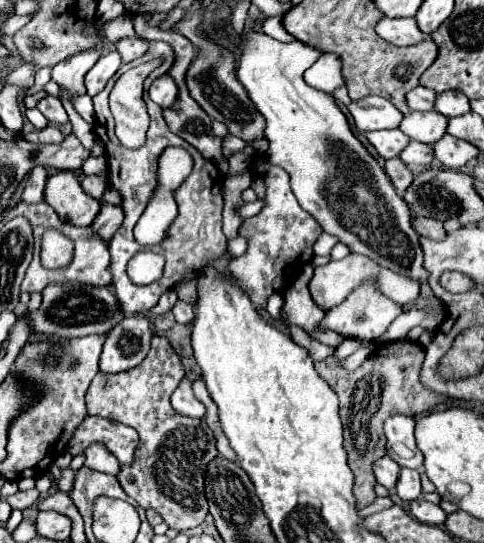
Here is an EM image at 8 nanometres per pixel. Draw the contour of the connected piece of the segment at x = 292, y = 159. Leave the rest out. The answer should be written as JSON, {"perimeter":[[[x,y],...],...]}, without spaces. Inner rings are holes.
{"perimeter":[[[244,31],[240,39],[242,39],[242,55],[236,75],[238,81],[244,85],[244,89],[248,91],[250,99],[254,101],[256,109],[266,119],[266,139],[270,141],[266,157],[270,159],[270,163],[276,163],[288,171],[292,191],[298,203],[304,207],[304,211],[308,211],[322,225],[326,233],[336,235],[342,243],[346,243],[352,249],[352,253],[368,255],[386,269],[404,271],[404,275],[416,275],[416,279],[426,281],[428,273],[424,271],[422,247],[418,243],[418,233],[412,229],[410,223],[412,213],[406,201],[398,195],[384,167],[354,137],[348,119],[340,111],[336,99],[330,93],[318,91],[304,81],[304,71],[312,67],[322,53],[300,41],[292,43],[276,41],[262,31]],[[340,175],[344,175],[344,181],[338,181],[342,189],[336,189],[334,177]]]}

